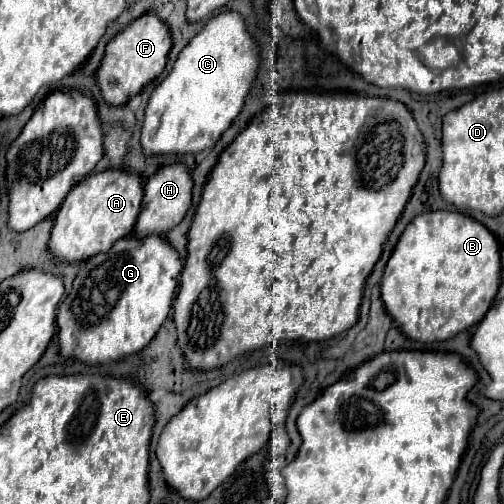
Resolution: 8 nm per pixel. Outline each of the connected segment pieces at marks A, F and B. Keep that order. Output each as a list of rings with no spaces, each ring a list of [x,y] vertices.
[[[104,170],[100,174],[92,174],[86,180],[78,182],[68,196],[64,198],[58,216],[54,220],[54,228],[50,234],[50,250],[52,254],[62,262],[80,262],[86,258],[92,258],[94,254],[110,250],[110,246],[128,234],[132,234],[132,228],[136,224],[136,218],[142,210],[142,196],[144,196],[144,184],[138,176],[128,176],[120,170]]]
[[[146,12],[140,18],[136,18],[130,26],[126,26],[120,34],[116,34],[106,46],[106,54],[98,70],[98,86],[102,98],[112,106],[126,104],[148,82],[152,82],[162,74],[170,48],[172,48],[172,38],[168,26],[162,22],[162,18],[156,12]]]
[[[434,210],[418,214],[400,234],[382,276],[382,300],[408,338],[434,342],[478,324],[500,284],[502,258],[496,236],[466,214]]]

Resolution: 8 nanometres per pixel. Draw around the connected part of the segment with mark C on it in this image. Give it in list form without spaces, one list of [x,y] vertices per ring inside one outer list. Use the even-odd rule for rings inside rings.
[[[234,10],[210,18],[150,96],[142,126],[144,154],[194,154],[212,148],[240,114],[258,66],[258,46],[248,34],[244,18]]]

